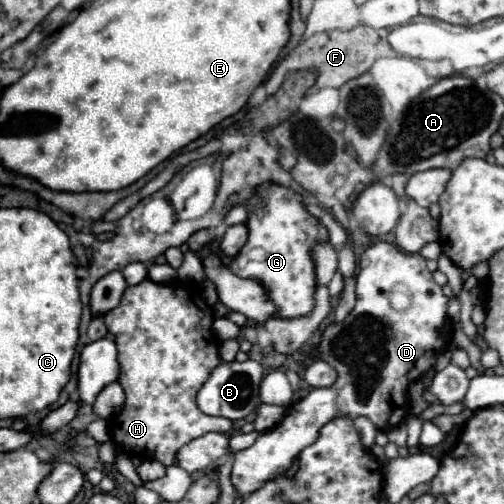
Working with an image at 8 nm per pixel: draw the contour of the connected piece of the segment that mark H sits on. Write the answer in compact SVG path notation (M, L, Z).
M143 280L135 286L127 286L119 306L107 312L103 318L105 318L107 330L113 334L113 340L117 344L119 366L121 366L119 384L123 386L127 396L123 410L115 418L115 426L109 426L111 438L117 446L131 450L131 456L153 458L169 466L169 464L175 464L177 450L187 442L207 432L229 434L233 430L231 420L207 416L197 408L197 402L195 402L195 394L209 378L211 370L221 362L217 352L219 340L211 330L213 312L205 304L201 290L191 286L153 284L151 280Z

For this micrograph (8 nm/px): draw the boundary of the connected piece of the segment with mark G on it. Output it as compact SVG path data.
M265 182L257 186L253 196L245 202L249 240L229 264L231 272L241 278L253 278L265 286L269 300L275 304L277 318L303 318L311 314L315 300L315 264L313 248L329 240L327 228L307 212L305 198L287 186Z

